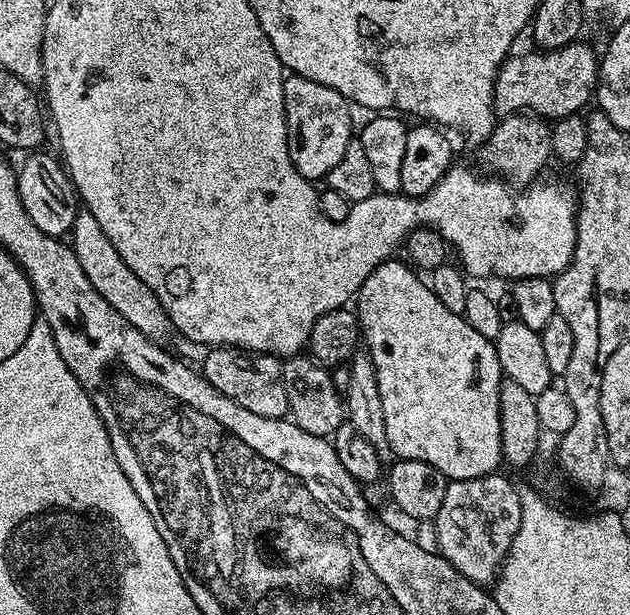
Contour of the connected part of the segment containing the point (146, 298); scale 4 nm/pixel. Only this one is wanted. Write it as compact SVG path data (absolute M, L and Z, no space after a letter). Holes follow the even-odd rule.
M80 208L76 212L69 234L69 244L77 255L77 263L81 263L81 271L85 271L85 279L93 283L93 291L97 291L97 295L101 295L101 299L105 299L105 303L109 303L109 307L113 307L113 311L121 315L121 319L133 323L133 327L137 327L141 335L153 342L163 343L167 336L172 336L173 326L165 307L161 307L157 295L149 291L149 287L145 287L145 283L141 283L137 275L133 275L125 259L117 257L117 247L109 243L109 235L101 231L101 223L93 219L89 210ZM91 253L108 253L108 257L95 257L91 261Z

